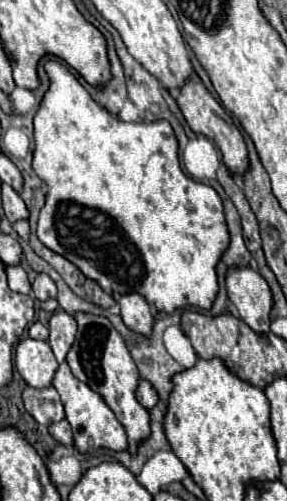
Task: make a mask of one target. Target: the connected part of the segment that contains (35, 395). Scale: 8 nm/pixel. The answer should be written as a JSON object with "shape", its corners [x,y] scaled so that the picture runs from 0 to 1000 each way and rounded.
{"shape":[[[94,772],[80,780],[80,800],[87,800],[87,816],[143,848],[178,848],[226,832],[220,808],[192,772],[157,772],[157,776]]]}

